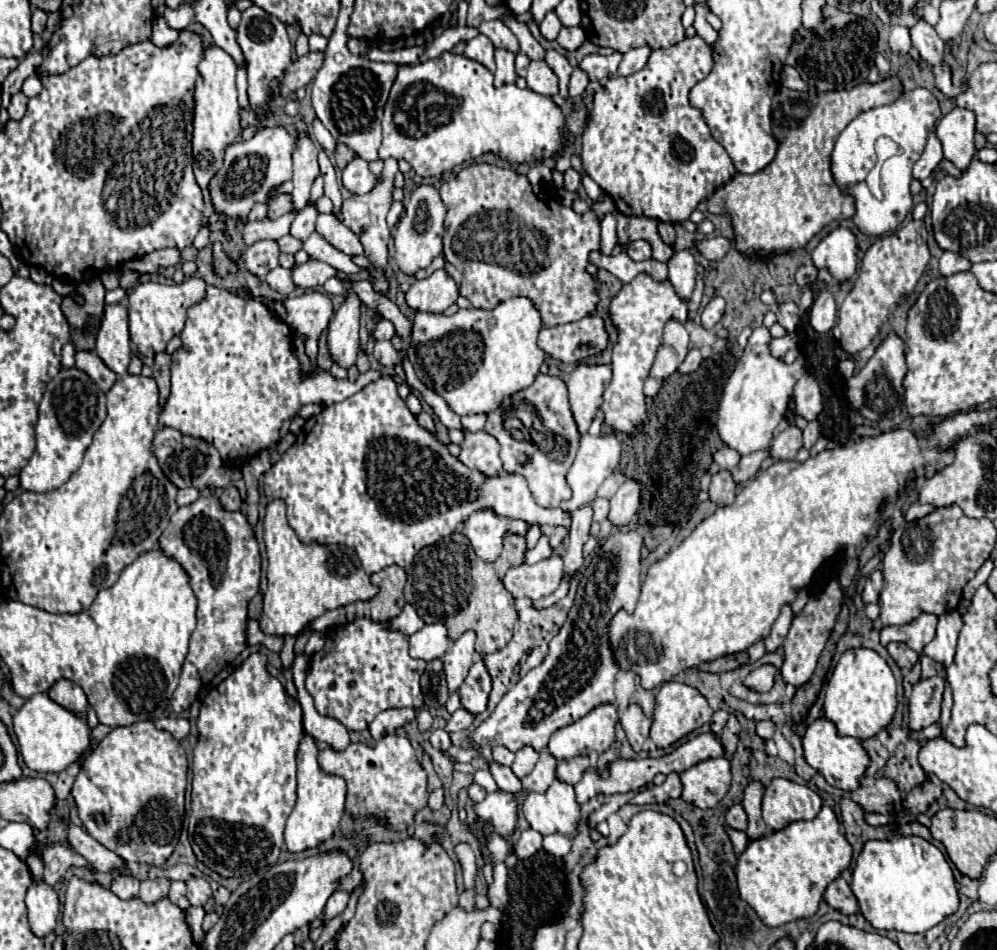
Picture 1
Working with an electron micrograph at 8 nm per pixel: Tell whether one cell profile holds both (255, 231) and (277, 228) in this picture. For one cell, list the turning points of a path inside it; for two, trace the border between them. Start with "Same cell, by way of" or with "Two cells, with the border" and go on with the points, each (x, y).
Same cell, by way of (266, 229)

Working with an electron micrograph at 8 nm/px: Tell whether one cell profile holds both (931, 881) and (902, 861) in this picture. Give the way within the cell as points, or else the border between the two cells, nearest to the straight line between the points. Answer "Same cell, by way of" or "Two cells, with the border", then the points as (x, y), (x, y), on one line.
Same cell, by way of (914, 880)

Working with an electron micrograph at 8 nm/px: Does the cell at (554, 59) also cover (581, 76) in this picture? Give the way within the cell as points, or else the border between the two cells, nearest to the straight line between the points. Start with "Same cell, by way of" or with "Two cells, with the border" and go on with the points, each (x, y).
Two cells, with the border (569, 96), (568, 82), (570, 76), (572, 75), (573, 68)

